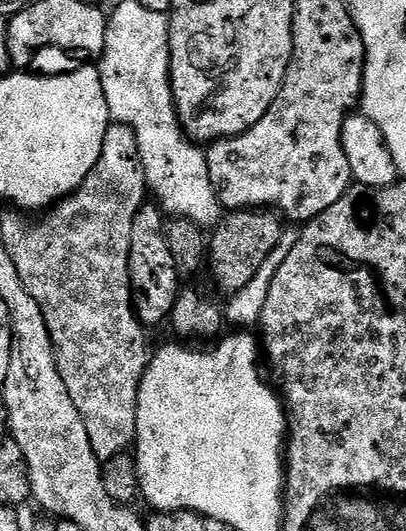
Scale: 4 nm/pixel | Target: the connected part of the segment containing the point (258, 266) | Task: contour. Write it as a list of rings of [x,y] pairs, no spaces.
[[[248,208],[228,213],[209,238],[211,274],[221,289],[232,296],[245,288],[251,280],[263,274],[263,265],[269,254],[284,241],[285,222],[278,213],[267,208]]]

